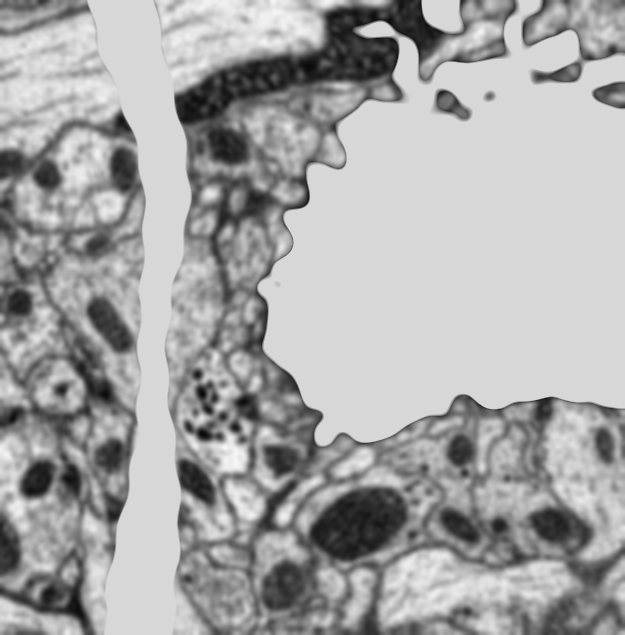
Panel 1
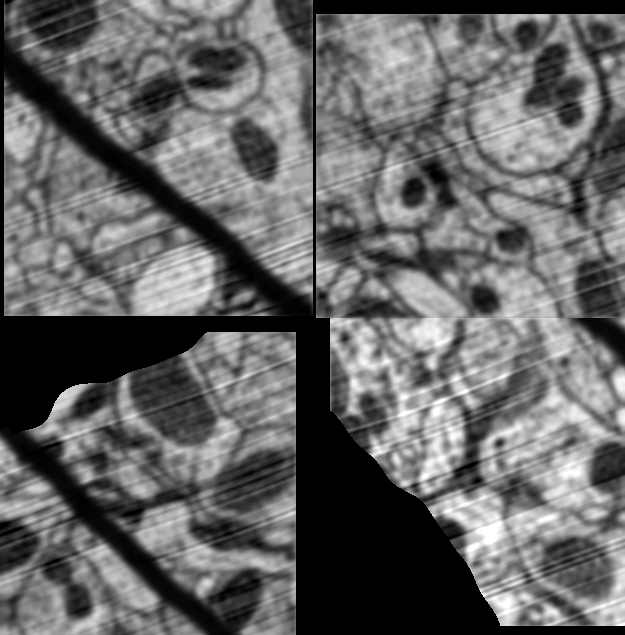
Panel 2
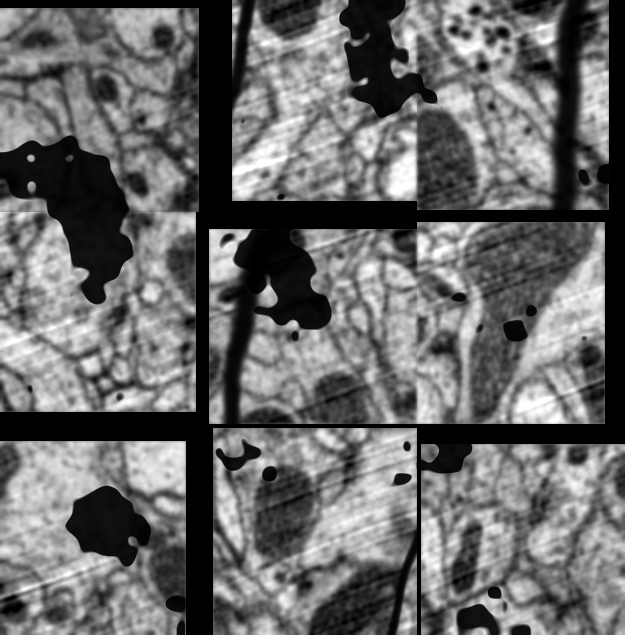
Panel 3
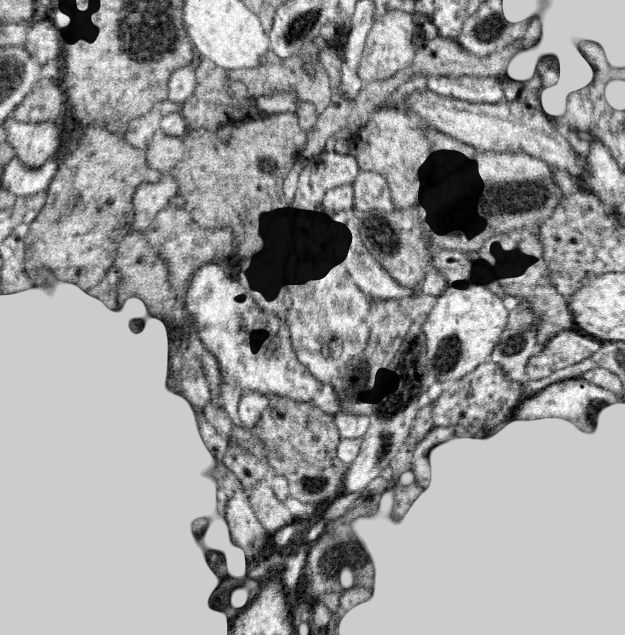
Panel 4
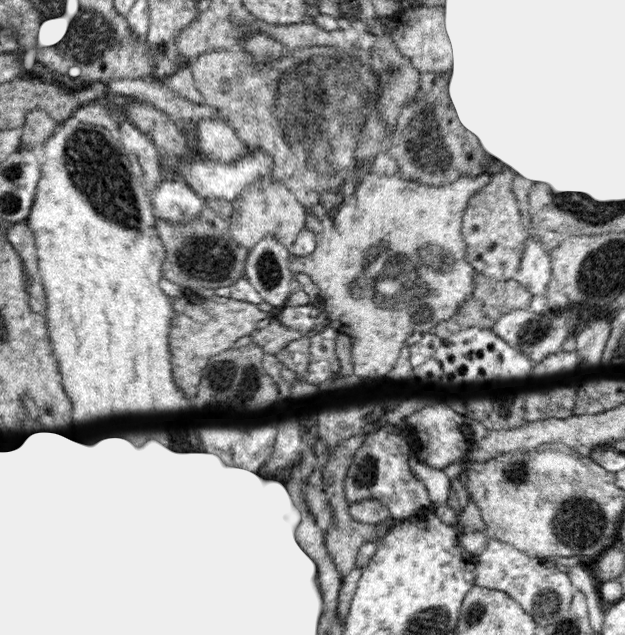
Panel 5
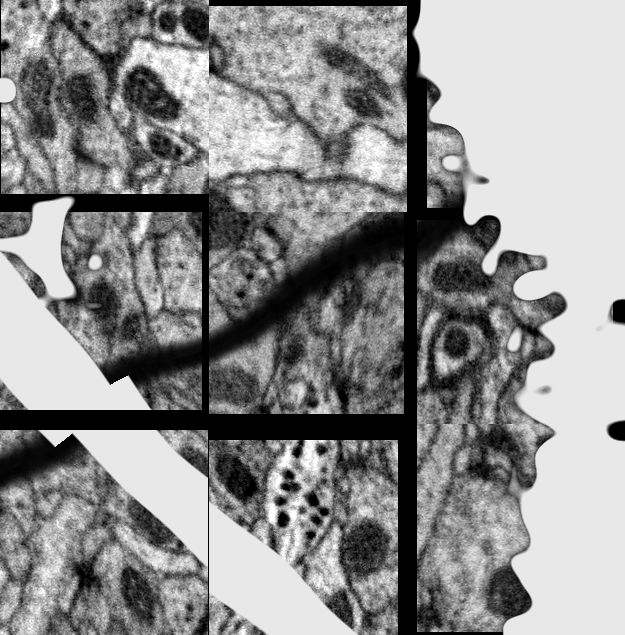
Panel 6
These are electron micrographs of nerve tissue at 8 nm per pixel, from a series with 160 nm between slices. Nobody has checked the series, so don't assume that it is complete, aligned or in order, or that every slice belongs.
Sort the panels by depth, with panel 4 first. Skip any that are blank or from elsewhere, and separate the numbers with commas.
4, 2, 3, 6, 5, 1

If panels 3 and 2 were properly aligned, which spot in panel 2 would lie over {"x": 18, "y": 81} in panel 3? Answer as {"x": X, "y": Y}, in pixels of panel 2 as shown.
{"x": 587, "y": 180}

